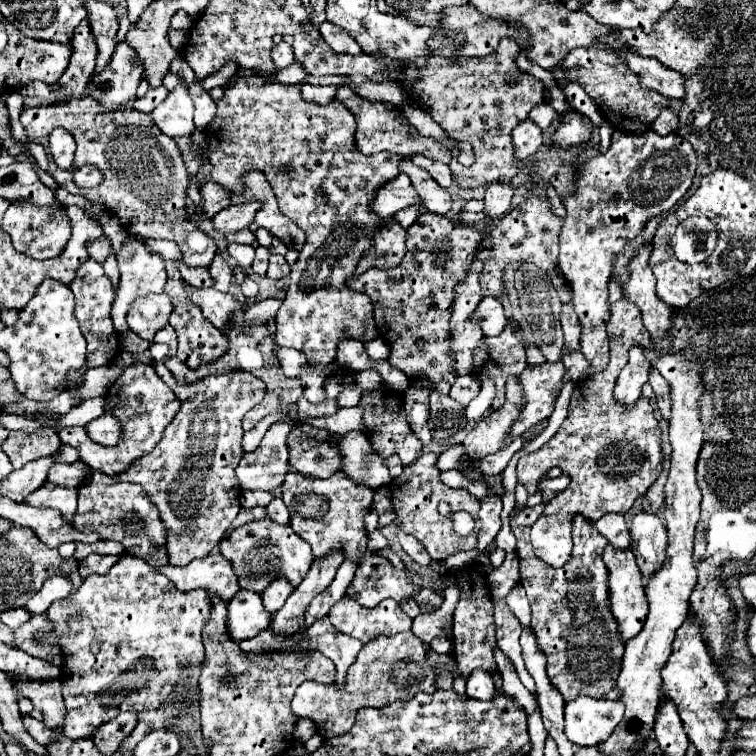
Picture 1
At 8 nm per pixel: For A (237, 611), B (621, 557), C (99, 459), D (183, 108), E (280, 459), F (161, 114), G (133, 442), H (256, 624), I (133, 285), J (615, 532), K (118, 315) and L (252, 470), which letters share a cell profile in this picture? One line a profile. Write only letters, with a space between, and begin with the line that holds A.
A H
B
C G
D F
E L
I K
J

